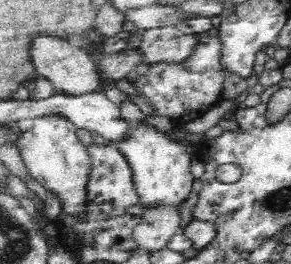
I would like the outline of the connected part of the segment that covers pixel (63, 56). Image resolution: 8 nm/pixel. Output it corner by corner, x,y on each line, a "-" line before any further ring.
35,37
31,43
31,61
35,65
38,76
44,77
53,86
55,94
71,94
74,96
93,91
104,90
106,81
100,77
96,58
87,54
82,48
73,46
67,39
61,37

